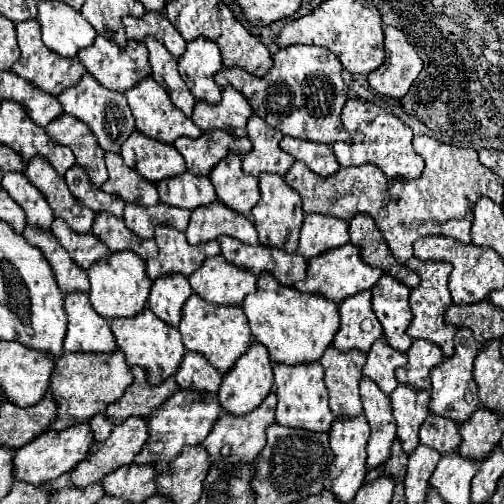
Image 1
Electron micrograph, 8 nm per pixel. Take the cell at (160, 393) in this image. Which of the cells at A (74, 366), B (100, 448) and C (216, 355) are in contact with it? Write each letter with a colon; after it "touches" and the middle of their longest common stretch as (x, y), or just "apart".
A: touches (123, 391)
B: touches (130, 416)
C: apart

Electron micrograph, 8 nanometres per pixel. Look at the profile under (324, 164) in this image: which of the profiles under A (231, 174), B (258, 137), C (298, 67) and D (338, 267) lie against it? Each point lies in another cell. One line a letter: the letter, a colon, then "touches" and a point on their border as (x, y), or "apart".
A: apart
B: touches (285, 150)
C: touches (307, 139)
D: apart

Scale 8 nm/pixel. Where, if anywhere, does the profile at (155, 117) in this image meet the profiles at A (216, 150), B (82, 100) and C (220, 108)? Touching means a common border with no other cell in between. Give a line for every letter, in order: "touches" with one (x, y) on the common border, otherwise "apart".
A: touches (187, 136)
B: touches (130, 109)
C: touches (196, 124)

